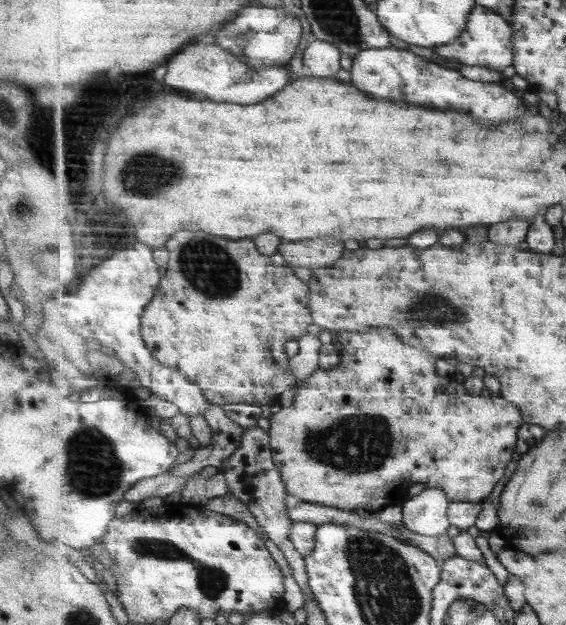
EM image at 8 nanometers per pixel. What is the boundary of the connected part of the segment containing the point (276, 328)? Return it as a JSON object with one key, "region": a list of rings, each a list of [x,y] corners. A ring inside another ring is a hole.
{"region":[[[182,231],[172,237],[167,249],[172,253],[170,257],[170,271],[166,271],[163,282],[160,284],[157,296],[147,307],[143,317],[143,334],[147,346],[152,353],[166,366],[179,370],[186,377],[197,383],[204,389],[208,399],[218,405],[228,405],[229,403],[249,403],[252,405],[271,405],[278,402],[279,396],[286,391],[298,389],[296,383],[297,375],[293,374],[291,357],[286,351],[288,341],[300,340],[305,335],[310,334],[310,327],[315,323],[313,309],[311,308],[311,285],[306,283],[296,270],[290,266],[276,266],[272,263],[272,257],[268,257],[260,252],[256,241],[232,241],[232,239],[222,239],[218,235],[210,235],[204,231]]]}

